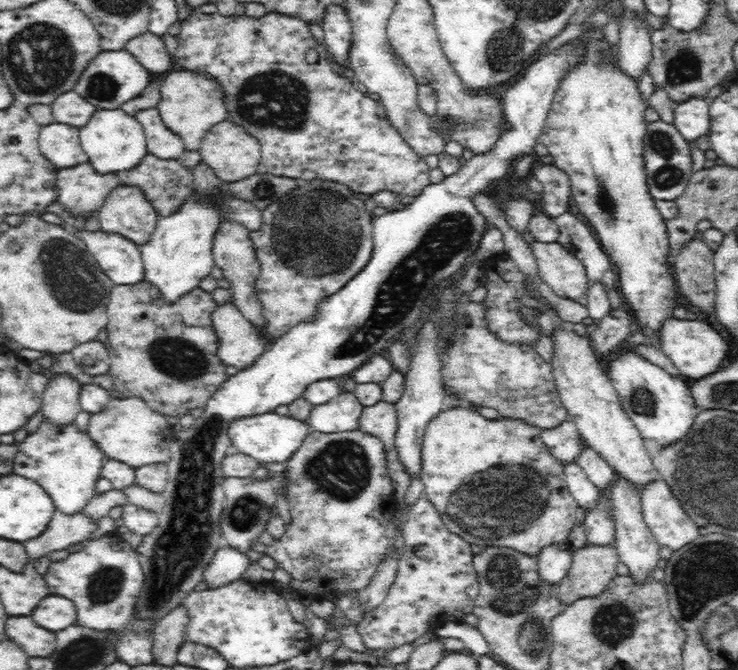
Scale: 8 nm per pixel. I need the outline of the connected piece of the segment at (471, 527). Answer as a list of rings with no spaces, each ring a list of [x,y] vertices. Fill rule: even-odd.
[[[453,407],[440,412],[436,418],[432,418],[430,424],[426,426],[423,436],[421,450],[421,473],[419,478],[424,484],[422,495],[428,499],[438,509],[445,526],[454,534],[459,534],[466,542],[478,544],[481,547],[505,546],[512,550],[518,550],[522,554],[537,556],[543,548],[550,544],[567,543],[568,534],[576,526],[576,514],[580,514],[580,505],[570,499],[567,494],[567,485],[564,478],[564,467],[551,455],[548,447],[540,438],[542,429],[537,426],[530,426],[526,421],[513,418],[489,419],[481,415],[475,409],[466,407]]]

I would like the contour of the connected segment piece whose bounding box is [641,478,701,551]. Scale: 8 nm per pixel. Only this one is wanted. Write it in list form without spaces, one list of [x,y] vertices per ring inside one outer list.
[[[662,478],[644,486],[641,511],[659,546],[680,550],[701,535],[698,525],[688,516],[670,485]]]

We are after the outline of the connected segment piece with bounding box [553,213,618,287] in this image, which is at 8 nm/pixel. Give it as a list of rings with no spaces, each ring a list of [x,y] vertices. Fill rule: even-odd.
[[[571,213],[561,214],[553,222],[560,231],[557,241],[582,262],[587,279],[614,287],[618,279],[617,272],[613,262],[603,251],[595,232]]]

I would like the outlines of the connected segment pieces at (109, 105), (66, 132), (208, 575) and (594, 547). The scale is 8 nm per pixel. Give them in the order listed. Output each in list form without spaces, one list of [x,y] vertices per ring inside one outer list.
[[[125,48],[99,52],[78,77],[74,92],[98,109],[114,110],[132,98],[139,97],[148,86],[152,74]]]
[[[58,122],[41,126],[39,150],[56,169],[71,169],[88,161],[79,141],[79,128]]]
[[[222,545],[215,552],[210,565],[204,571],[203,581],[208,584],[207,589],[220,588],[230,582],[238,581],[251,566],[252,561],[246,553],[228,545]]]
[[[586,544],[572,552],[568,575],[554,588],[556,597],[565,606],[577,599],[604,593],[617,576],[618,551],[611,545]]]

